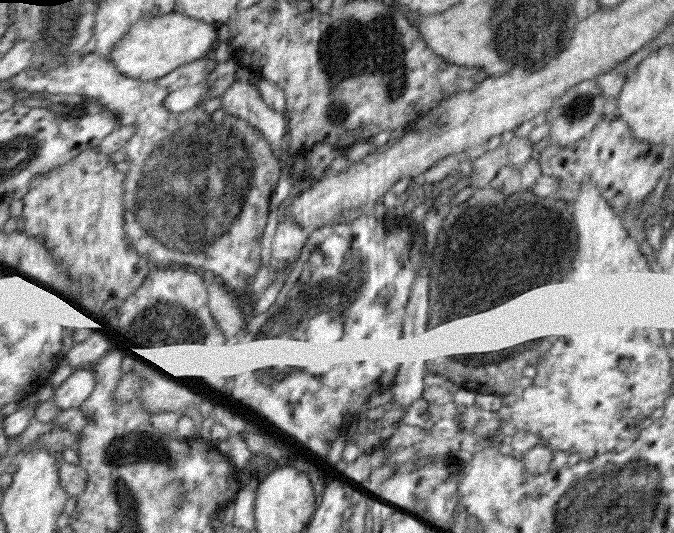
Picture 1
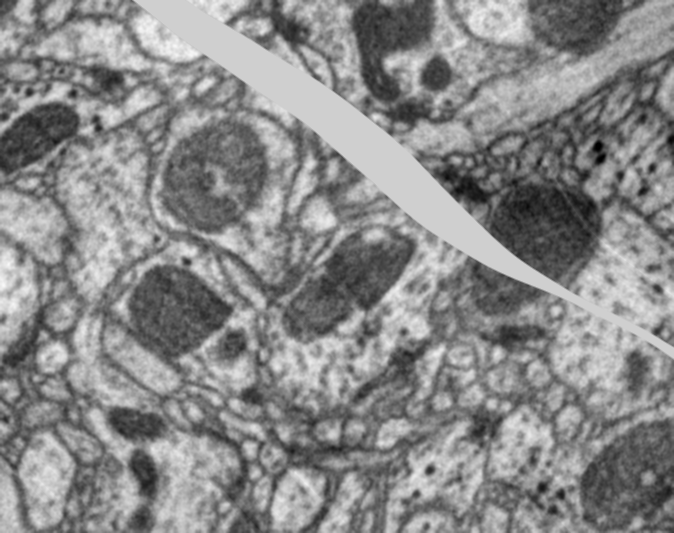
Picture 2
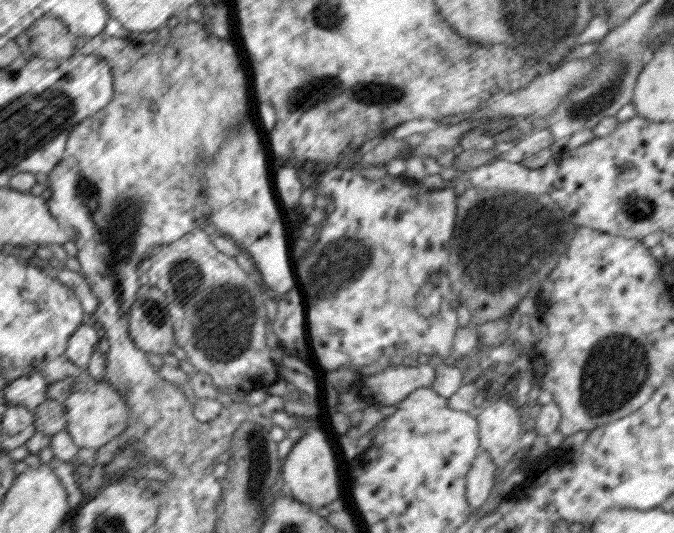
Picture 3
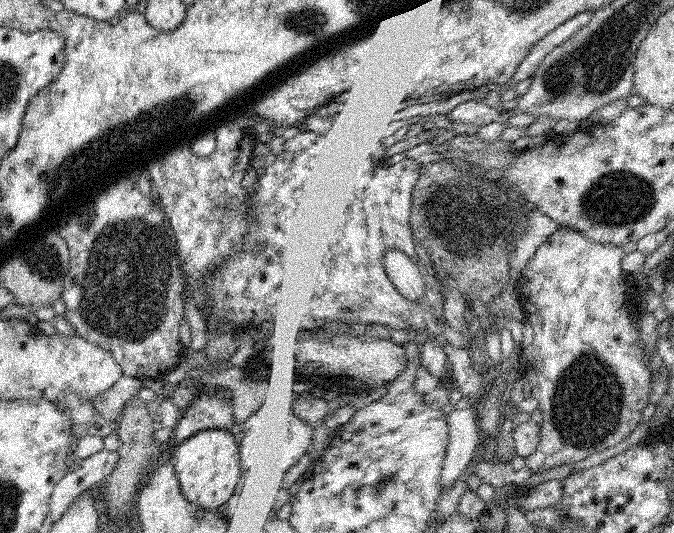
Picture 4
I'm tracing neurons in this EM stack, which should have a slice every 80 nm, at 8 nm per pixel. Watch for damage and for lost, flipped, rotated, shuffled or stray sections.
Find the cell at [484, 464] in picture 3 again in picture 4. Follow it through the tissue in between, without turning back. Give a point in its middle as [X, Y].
[465, 439]

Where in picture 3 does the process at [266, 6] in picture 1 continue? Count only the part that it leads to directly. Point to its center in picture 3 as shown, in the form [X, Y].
[354, 58]

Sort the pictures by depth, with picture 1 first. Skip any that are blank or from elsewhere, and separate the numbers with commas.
1, 2, 3, 4

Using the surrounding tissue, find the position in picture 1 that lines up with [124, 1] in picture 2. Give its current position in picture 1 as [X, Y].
[92, 30]

